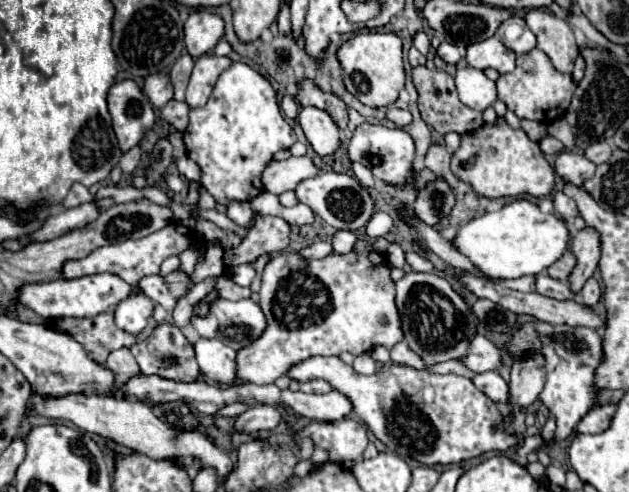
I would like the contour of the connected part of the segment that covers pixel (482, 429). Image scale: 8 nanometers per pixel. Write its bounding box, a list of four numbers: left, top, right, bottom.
[287,357,517,465]

